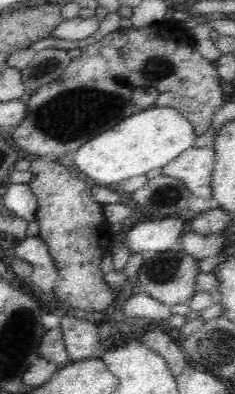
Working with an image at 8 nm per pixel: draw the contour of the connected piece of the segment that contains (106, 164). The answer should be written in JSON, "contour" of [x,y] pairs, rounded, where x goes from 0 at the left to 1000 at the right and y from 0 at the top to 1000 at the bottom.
{"contour":[[[660,269],[545,294],[472,330],[417,340],[319,383],[311,426],[413,472],[489,472],[562,447],[626,444],[702,424],[774,386],[826,371],[834,353],[817,312],[745,272]]]}

